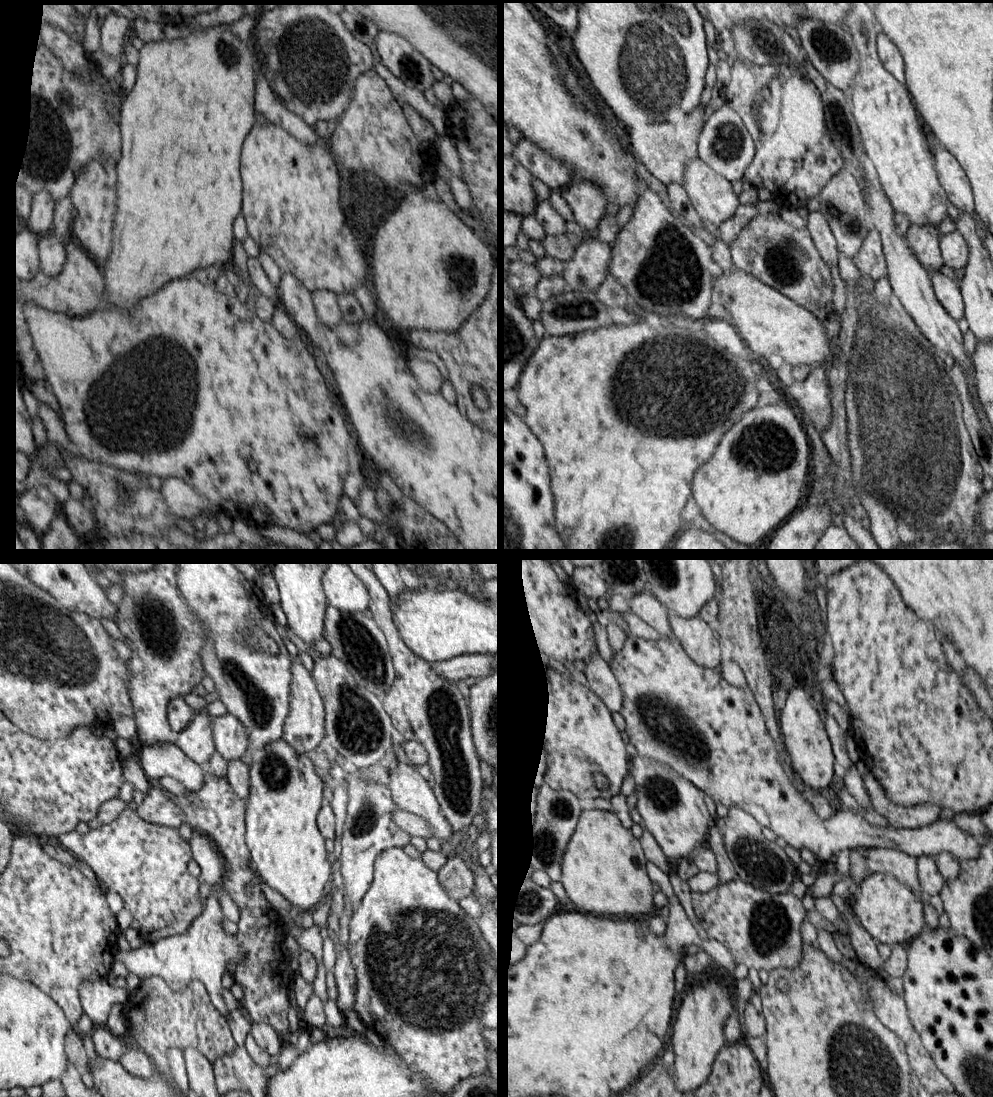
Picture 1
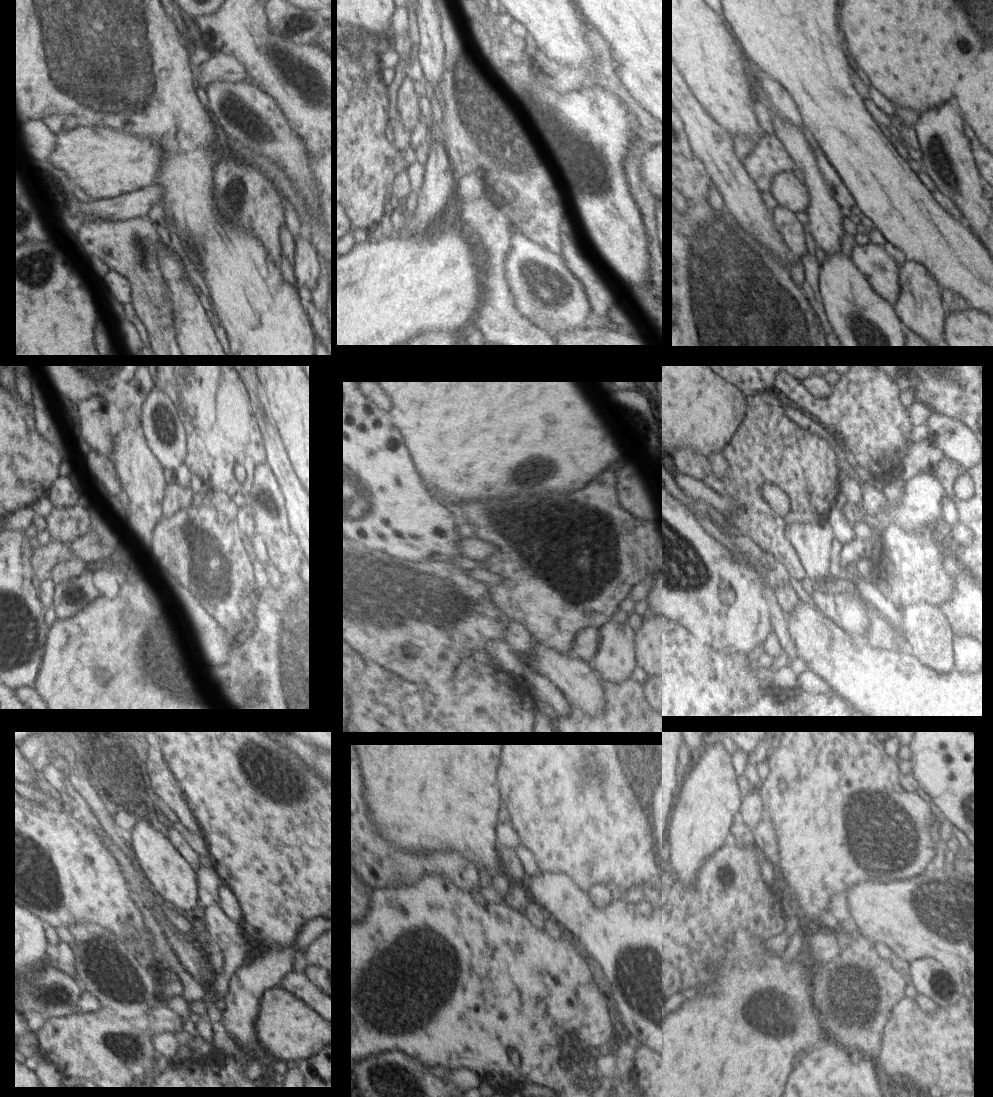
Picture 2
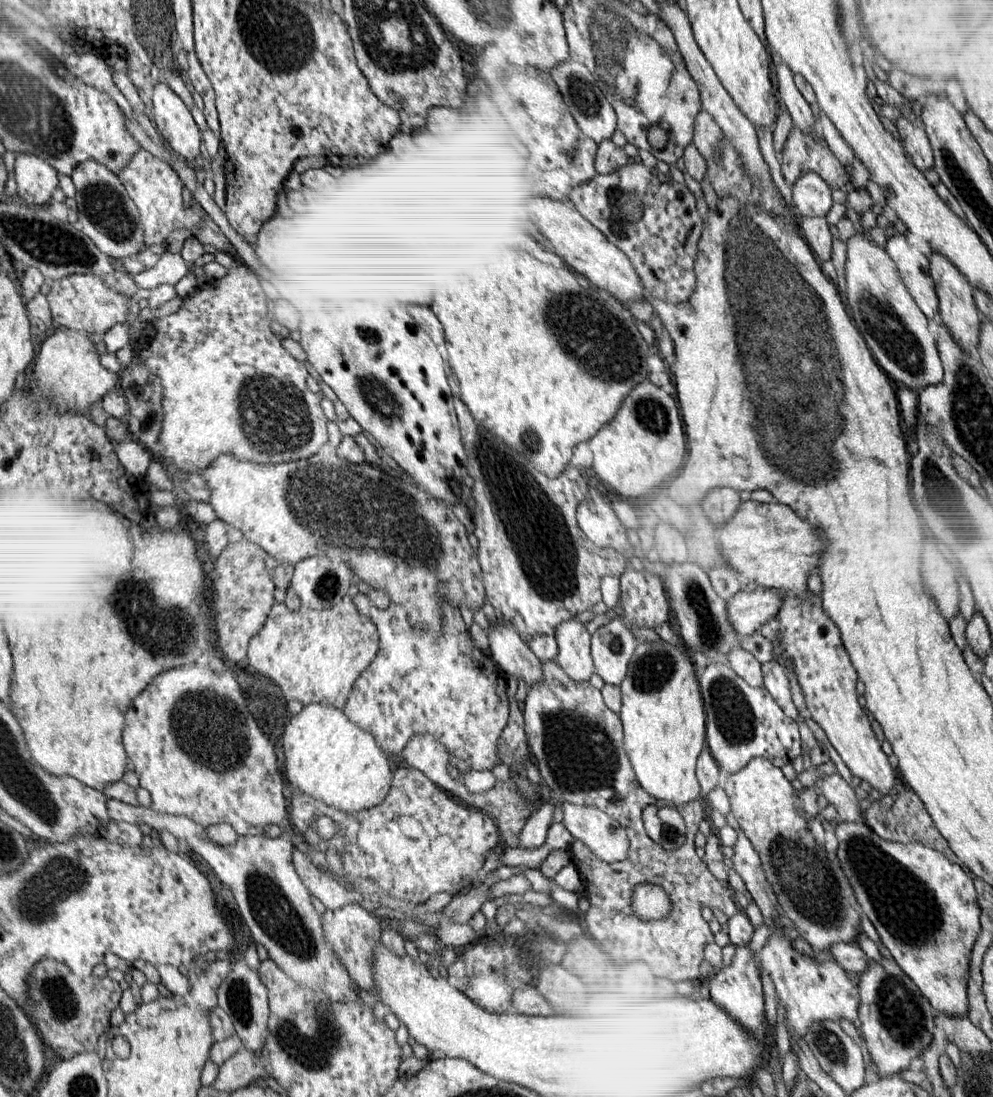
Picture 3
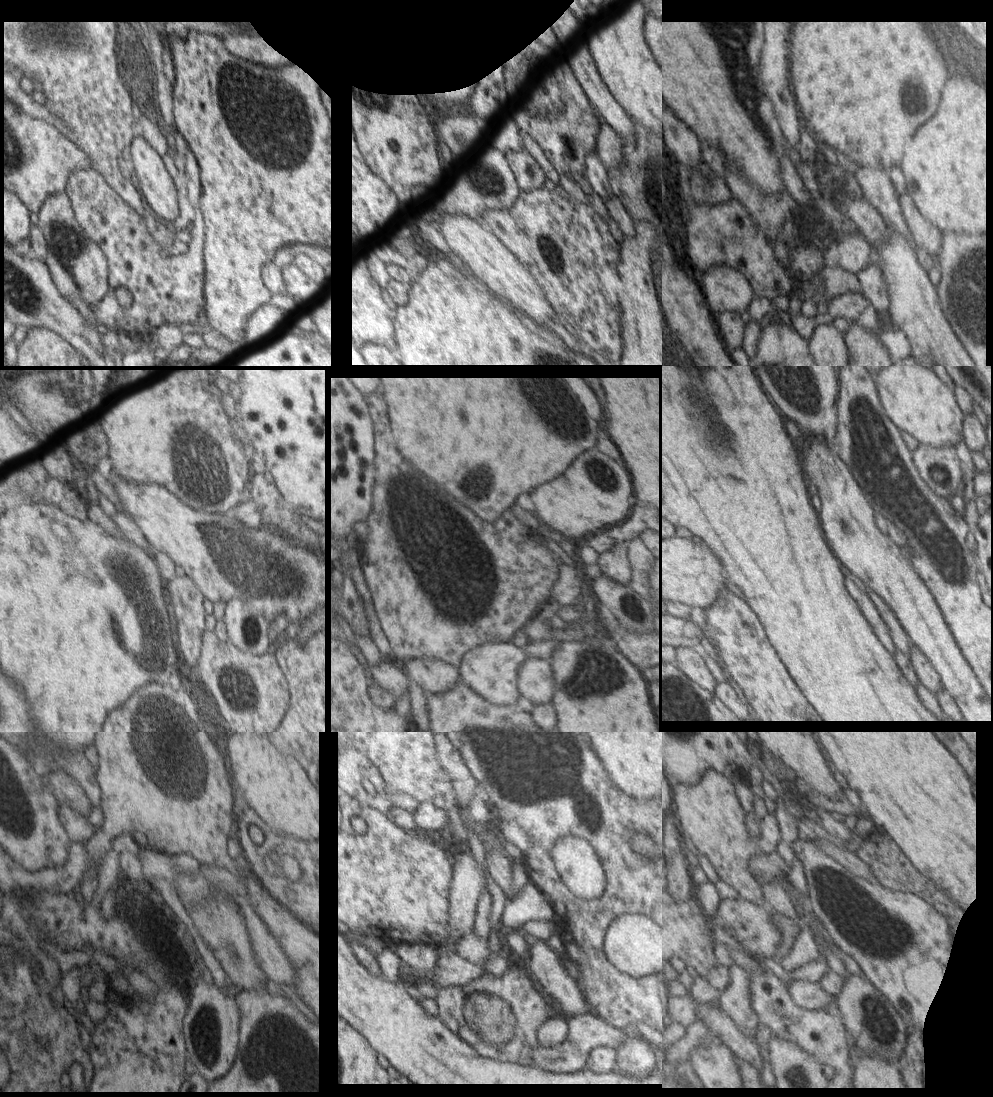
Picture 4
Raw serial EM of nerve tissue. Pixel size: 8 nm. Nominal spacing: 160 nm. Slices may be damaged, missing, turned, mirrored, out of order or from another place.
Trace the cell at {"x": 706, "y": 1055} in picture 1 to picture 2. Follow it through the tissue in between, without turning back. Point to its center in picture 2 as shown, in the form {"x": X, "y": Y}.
{"x": 703, "y": 819}

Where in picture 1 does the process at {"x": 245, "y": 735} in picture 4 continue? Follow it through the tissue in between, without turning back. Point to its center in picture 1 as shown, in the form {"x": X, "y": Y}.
{"x": 429, "y": 268}

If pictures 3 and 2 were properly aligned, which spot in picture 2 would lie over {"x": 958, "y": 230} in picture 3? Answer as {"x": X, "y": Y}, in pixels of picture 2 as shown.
{"x": 944, "y": 229}

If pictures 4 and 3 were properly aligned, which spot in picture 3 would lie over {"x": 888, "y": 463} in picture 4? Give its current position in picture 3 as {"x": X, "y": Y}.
{"x": 988, "y": 414}

